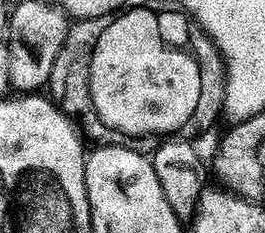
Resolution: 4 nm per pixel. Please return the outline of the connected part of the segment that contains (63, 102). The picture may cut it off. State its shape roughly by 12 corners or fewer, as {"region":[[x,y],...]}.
{"region":[[85,18],[57,52],[50,97],[92,143],[119,146],[87,102],[87,58],[111,22]]}

